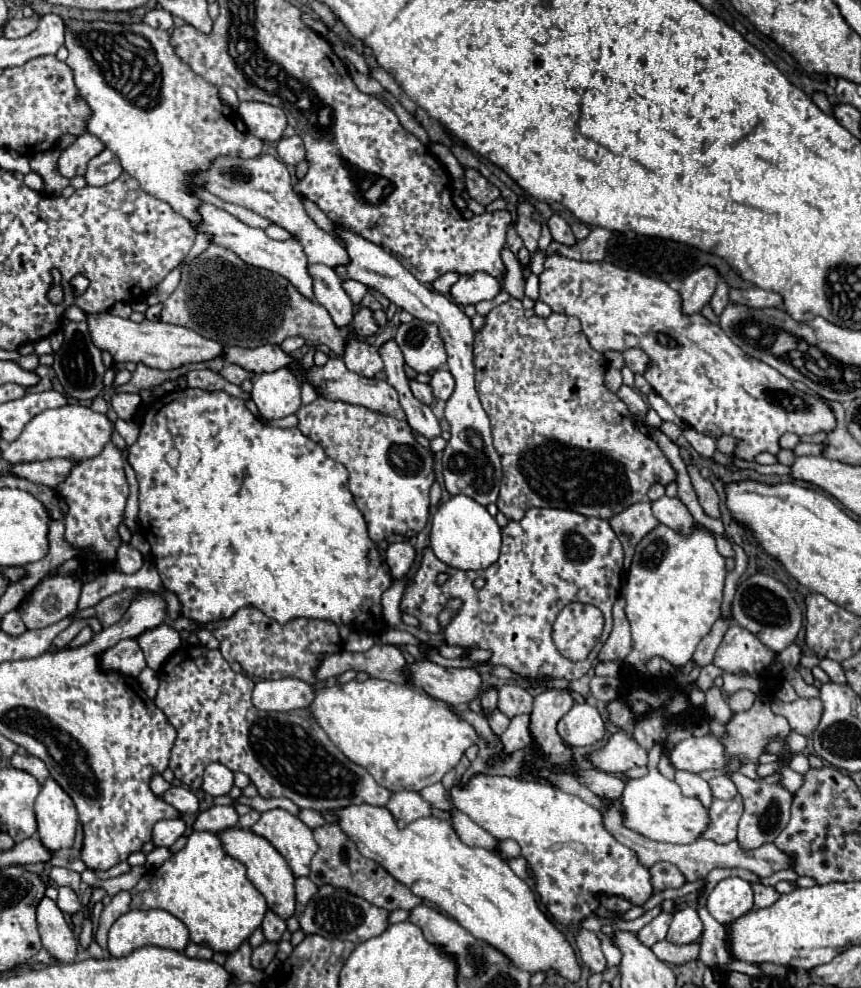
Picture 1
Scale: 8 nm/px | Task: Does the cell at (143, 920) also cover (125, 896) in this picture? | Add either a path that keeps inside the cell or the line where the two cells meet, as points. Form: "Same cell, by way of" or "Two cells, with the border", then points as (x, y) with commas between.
Two cells, with the border (107, 952), (109, 929), (113, 926), (113, 923), (115, 923), (115, 921), (117, 921), (117, 919), (121, 917), (121, 915), (128, 913), (130, 909)

